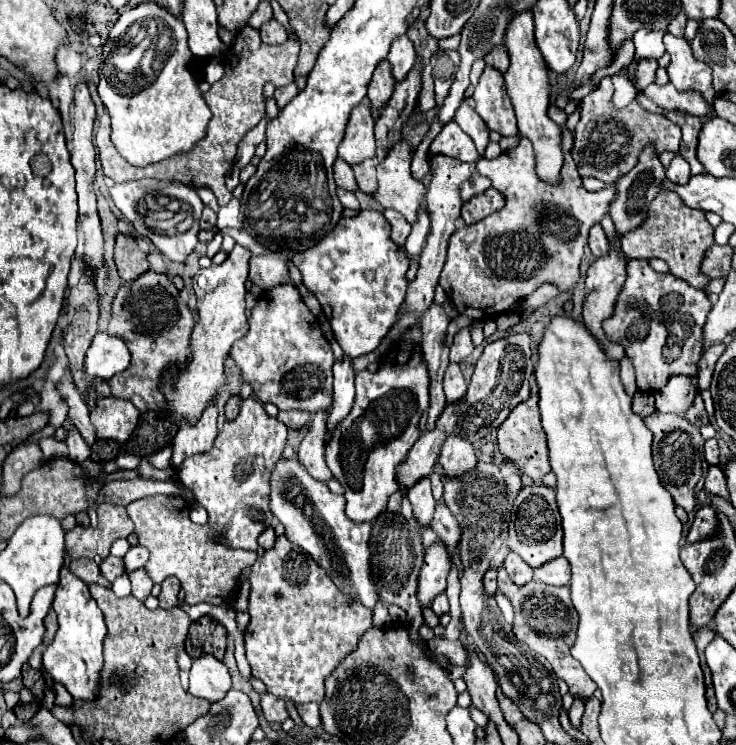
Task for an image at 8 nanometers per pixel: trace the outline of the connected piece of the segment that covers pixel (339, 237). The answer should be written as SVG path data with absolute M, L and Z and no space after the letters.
M360 210L360 214L354 218L342 218L336 224L336 228L324 236L324 240L296 254L292 262L302 272L308 290L318 298L324 316L328 318L330 314L330 326L334 338L344 350L344 354L350 358L358 358L374 352L382 342L382 338L388 334L388 330L396 324L396 314L400 310L400 304L404 302L408 288L408 278L406 278L408 256L400 246L396 246L390 240L390 224L382 216L382 212Z

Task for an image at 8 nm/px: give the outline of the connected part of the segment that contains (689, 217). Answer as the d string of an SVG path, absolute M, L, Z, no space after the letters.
M662 190L652 202L648 224L622 238L622 252L626 254L626 258L660 258L668 264L672 276L682 278L690 286L700 290L706 290L706 286L710 284L710 278L700 270L710 246L714 246L714 228L708 224L704 212L688 208L680 200L680 196L676 196L676 192L668 190Z

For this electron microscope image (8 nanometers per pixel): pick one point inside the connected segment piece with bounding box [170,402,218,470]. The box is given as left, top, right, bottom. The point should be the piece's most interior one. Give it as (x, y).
(191, 440)

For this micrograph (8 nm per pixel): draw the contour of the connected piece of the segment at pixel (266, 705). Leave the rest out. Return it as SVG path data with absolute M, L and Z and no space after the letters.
M262 694L260 696L260 708L262 708L262 714L268 722L278 722L282 724L286 718L288 718L288 712L286 712L286 706L280 698L272 696L272 694Z

